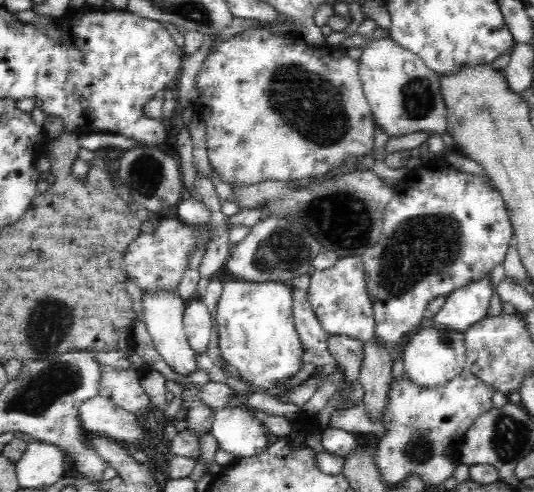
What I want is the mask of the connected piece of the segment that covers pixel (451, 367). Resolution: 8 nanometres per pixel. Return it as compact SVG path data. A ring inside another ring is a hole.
M436 327L418 329L407 341L402 356L407 378L421 388L437 388L449 383L465 369L466 350L461 332L437 330Z

